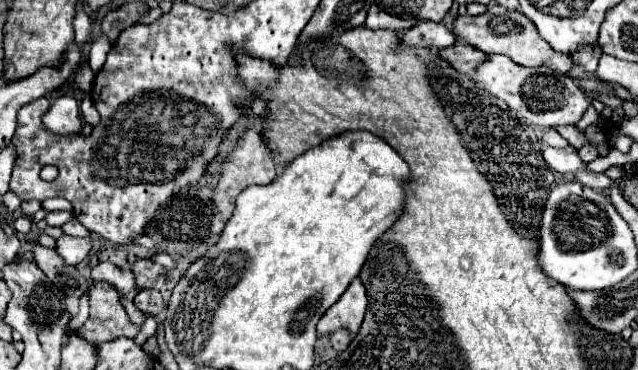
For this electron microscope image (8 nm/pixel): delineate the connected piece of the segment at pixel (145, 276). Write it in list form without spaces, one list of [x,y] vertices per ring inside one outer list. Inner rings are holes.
[[[136,260],[132,264],[132,274],[136,280],[136,286],[140,288],[150,288],[154,284],[154,280],[160,276],[160,266],[156,266],[156,262],[152,260]]]

